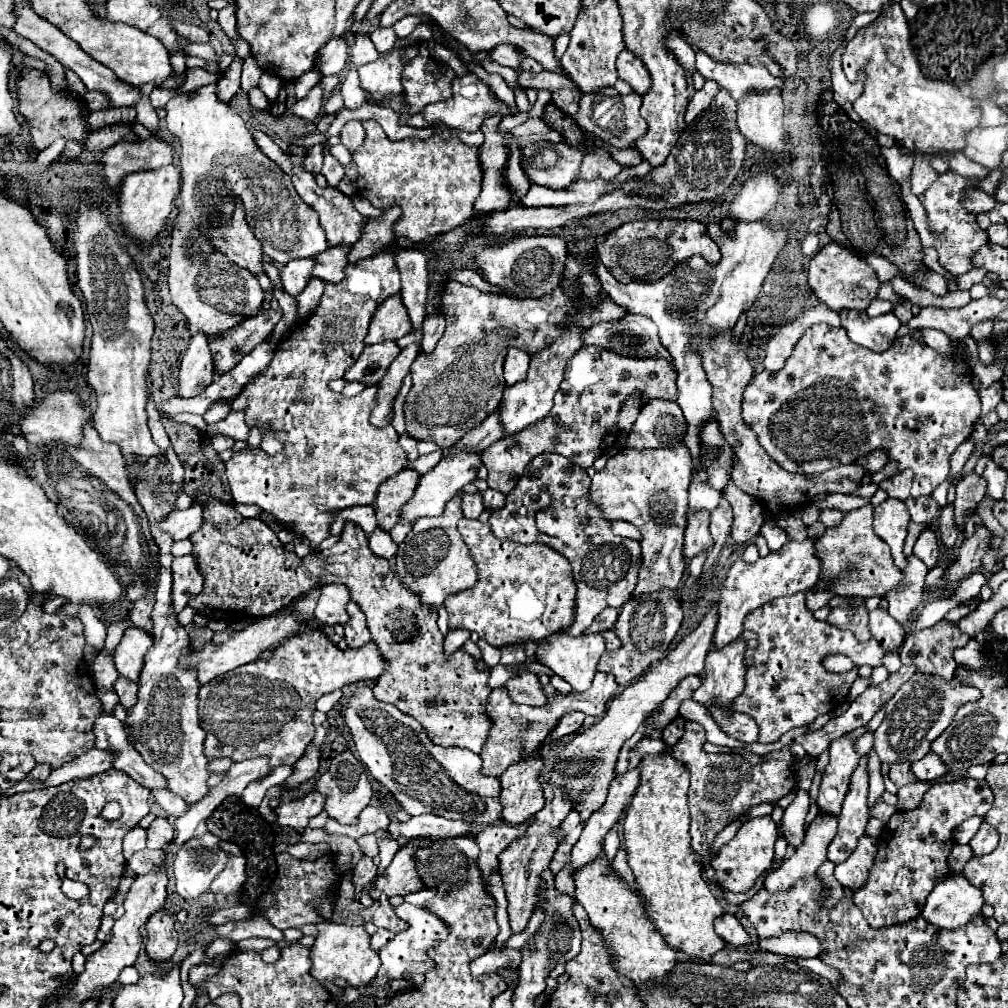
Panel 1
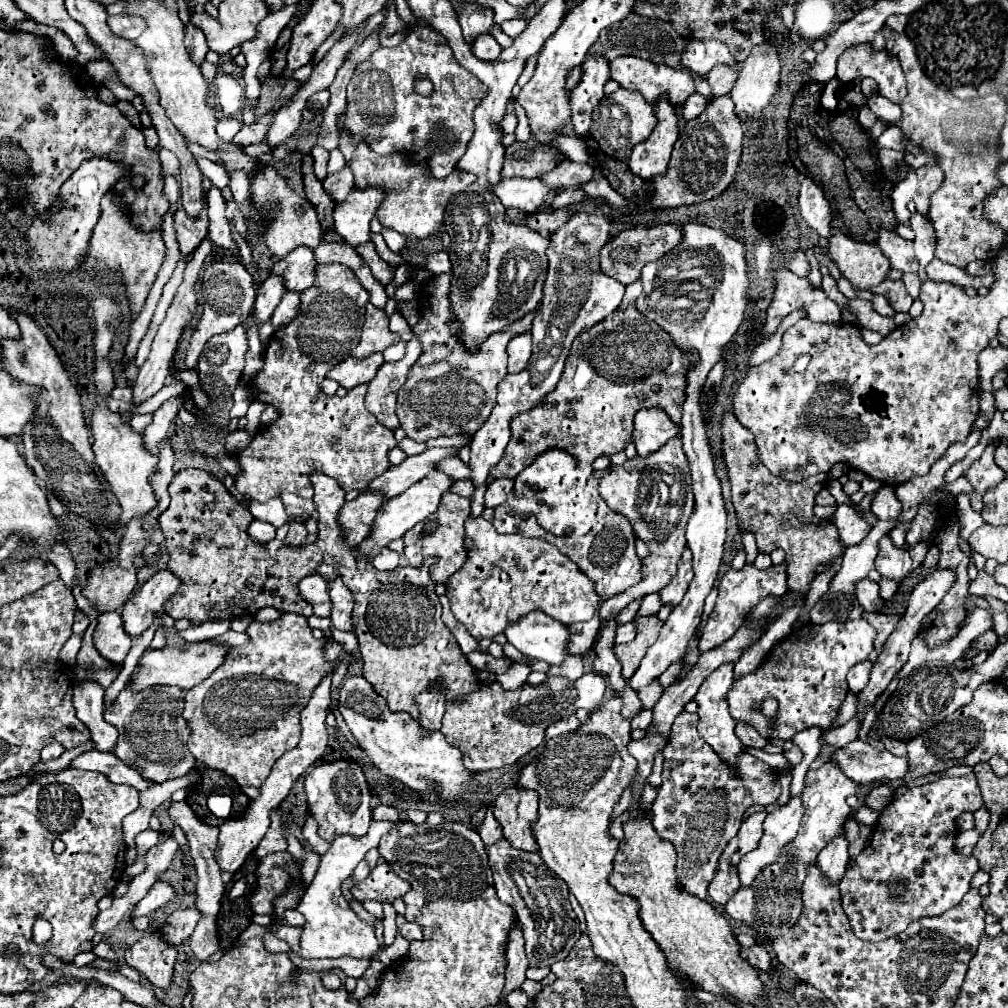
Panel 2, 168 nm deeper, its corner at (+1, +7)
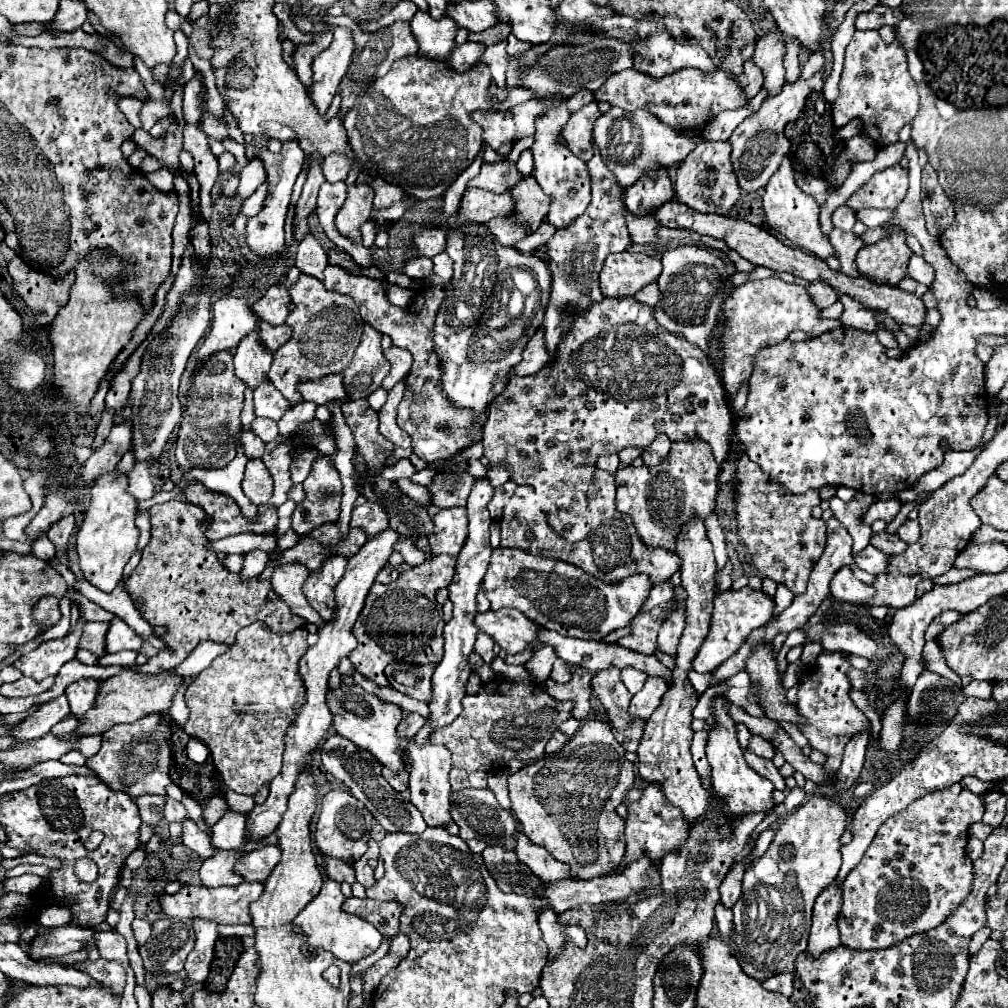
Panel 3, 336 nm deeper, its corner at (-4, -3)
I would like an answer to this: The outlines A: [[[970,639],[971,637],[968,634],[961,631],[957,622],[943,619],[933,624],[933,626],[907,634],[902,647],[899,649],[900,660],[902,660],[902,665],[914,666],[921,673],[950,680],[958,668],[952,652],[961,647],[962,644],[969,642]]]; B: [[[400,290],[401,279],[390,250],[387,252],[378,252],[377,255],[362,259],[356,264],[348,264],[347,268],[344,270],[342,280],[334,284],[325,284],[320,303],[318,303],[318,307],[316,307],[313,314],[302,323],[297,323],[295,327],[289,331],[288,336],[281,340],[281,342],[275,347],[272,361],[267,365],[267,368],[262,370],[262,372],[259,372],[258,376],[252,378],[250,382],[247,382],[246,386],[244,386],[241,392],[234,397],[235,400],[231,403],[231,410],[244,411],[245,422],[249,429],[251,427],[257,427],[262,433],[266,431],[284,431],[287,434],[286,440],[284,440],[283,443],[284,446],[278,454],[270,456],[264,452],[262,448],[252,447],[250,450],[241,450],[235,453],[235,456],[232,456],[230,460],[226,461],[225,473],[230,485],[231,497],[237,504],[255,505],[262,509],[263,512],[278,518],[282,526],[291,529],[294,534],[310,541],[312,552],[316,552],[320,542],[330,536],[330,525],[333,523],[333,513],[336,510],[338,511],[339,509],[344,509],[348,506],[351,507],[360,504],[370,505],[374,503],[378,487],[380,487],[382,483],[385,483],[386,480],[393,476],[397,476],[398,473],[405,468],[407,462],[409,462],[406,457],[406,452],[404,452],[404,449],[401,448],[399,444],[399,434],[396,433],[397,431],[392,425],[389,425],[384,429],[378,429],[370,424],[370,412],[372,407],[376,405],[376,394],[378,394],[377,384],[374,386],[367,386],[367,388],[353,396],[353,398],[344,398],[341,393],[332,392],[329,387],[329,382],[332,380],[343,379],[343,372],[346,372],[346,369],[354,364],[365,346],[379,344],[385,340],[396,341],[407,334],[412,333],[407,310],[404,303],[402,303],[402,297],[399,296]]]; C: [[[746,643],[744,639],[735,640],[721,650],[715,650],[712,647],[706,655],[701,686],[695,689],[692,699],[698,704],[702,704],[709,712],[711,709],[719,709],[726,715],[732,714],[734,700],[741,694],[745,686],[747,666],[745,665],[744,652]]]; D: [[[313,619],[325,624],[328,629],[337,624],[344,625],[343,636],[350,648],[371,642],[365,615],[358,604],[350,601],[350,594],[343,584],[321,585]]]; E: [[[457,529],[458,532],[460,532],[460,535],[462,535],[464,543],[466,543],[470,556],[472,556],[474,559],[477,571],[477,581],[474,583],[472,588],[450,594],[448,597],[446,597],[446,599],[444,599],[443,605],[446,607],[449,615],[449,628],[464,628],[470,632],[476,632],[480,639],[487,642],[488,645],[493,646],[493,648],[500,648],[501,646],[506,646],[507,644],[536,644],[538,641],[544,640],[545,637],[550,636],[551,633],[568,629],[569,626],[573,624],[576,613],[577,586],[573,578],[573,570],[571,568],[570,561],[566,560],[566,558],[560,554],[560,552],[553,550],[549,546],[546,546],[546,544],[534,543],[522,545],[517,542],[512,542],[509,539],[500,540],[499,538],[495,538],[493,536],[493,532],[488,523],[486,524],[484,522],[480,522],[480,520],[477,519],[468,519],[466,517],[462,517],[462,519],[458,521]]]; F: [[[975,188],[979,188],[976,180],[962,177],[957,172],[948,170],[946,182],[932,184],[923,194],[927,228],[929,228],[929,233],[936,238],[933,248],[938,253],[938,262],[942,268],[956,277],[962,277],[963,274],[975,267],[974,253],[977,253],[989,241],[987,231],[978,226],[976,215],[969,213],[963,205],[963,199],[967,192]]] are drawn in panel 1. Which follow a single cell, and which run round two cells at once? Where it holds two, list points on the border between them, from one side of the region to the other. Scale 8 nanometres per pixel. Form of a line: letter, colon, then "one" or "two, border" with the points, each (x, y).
A: one
B: two, border (398, 294), (394, 293), (387, 297), (373, 311), (363, 338), (365, 345)
C: one
D: two, border (350, 601), (345, 606), (346, 620), (342, 624)
E: one
F: one

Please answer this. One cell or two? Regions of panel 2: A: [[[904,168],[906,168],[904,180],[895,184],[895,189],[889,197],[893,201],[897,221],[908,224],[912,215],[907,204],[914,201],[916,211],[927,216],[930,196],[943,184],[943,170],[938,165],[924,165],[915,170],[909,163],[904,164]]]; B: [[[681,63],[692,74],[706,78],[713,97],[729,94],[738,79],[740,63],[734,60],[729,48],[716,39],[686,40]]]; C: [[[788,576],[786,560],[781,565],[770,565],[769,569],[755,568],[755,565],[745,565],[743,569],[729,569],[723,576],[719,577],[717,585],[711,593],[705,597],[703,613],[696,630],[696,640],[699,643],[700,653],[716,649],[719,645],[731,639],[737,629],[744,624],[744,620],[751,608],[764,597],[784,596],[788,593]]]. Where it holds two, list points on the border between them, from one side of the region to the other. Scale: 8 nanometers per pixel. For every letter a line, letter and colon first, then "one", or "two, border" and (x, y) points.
A: two, border (917, 170), (918, 182), (912, 197), (913, 200)
B: two, border (737, 68), (734, 65), (718, 64), (705, 77)
C: two, border (717, 585), (715, 587), (718, 590), (716, 601), (707, 618), (699, 642)

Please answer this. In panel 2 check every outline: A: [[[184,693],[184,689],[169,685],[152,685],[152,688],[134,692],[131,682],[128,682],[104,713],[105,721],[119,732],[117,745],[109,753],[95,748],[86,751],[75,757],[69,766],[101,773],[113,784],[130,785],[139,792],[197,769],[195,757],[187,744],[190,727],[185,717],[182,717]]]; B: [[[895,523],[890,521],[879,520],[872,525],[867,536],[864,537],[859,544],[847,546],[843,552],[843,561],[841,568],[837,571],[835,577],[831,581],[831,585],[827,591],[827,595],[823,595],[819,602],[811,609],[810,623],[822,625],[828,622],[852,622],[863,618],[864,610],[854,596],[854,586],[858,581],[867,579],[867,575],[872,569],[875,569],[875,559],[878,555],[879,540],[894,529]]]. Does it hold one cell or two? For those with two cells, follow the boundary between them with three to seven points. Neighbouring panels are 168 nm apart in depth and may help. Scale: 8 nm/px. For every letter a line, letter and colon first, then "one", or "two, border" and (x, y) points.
A: two, border (111, 752), (132, 766), (146, 779), (152, 779), (156, 783)
B: one

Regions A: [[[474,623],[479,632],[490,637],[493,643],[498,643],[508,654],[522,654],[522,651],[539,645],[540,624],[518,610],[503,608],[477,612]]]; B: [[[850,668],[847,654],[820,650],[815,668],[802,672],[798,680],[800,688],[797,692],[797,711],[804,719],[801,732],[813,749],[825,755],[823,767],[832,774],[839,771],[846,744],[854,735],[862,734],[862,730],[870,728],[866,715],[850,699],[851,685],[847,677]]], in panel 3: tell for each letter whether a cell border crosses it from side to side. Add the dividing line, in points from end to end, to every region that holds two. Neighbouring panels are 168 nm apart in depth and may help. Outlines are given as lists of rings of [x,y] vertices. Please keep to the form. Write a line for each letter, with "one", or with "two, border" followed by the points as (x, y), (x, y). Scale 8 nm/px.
A: one
B: one

